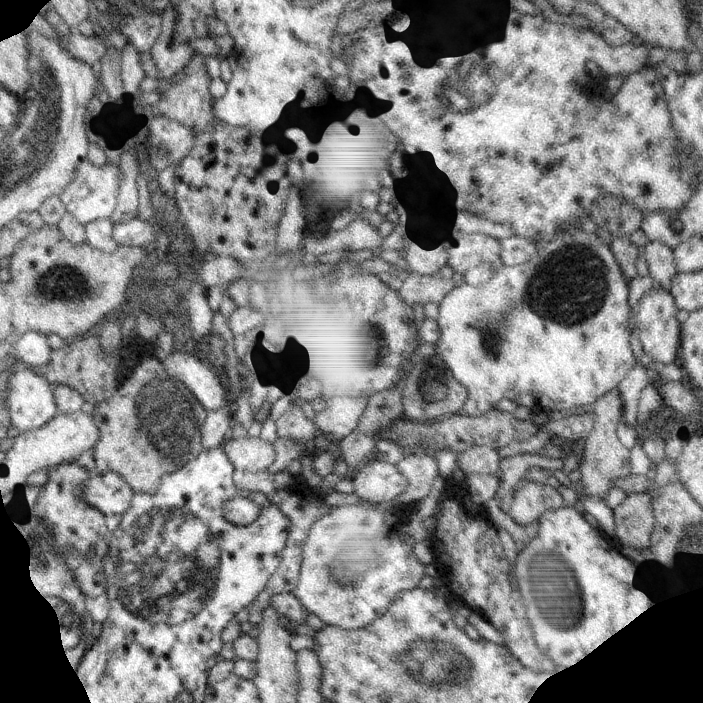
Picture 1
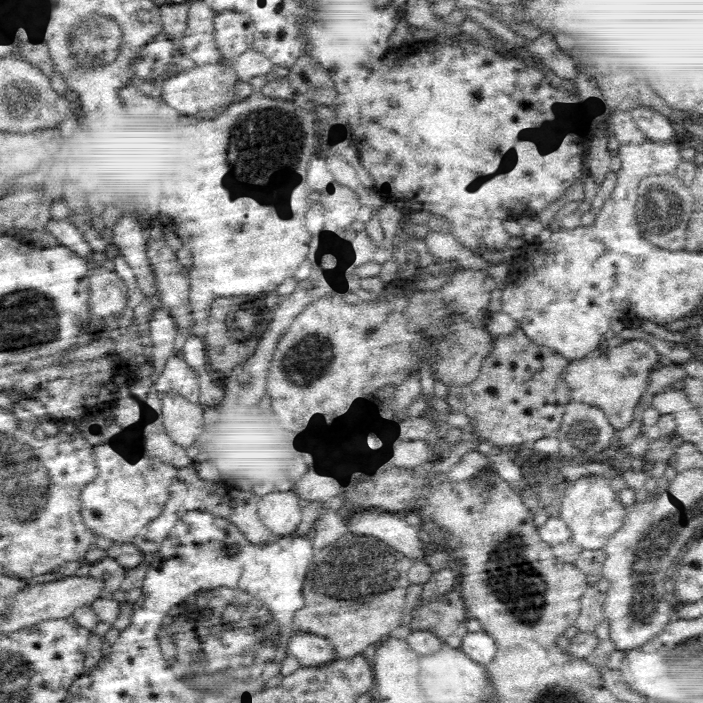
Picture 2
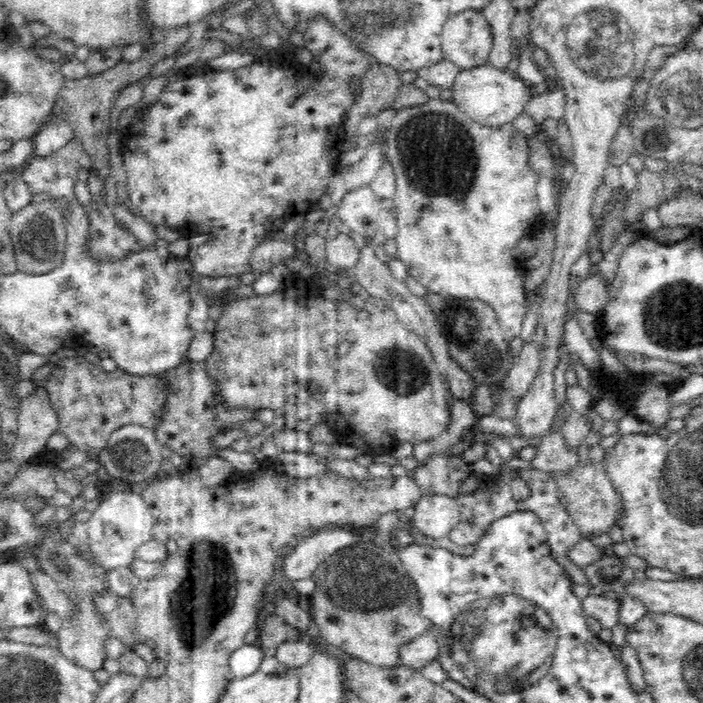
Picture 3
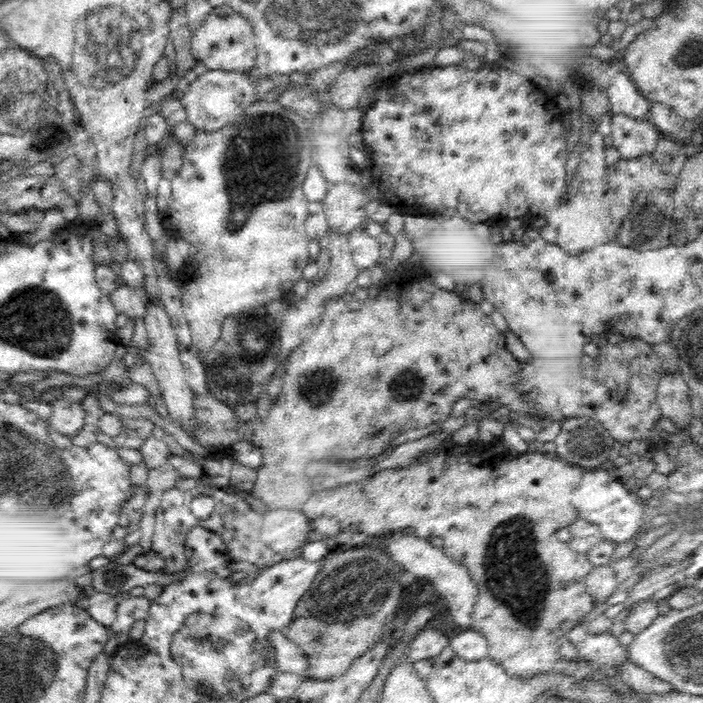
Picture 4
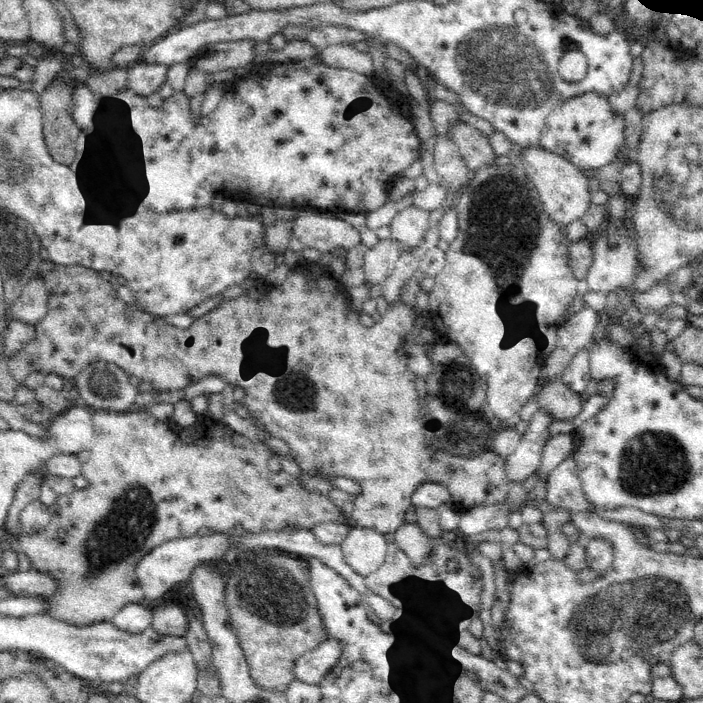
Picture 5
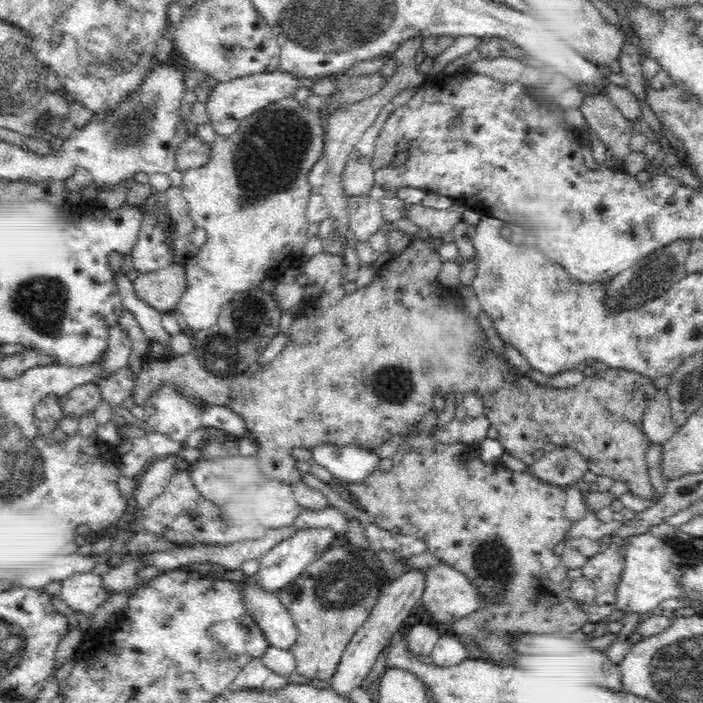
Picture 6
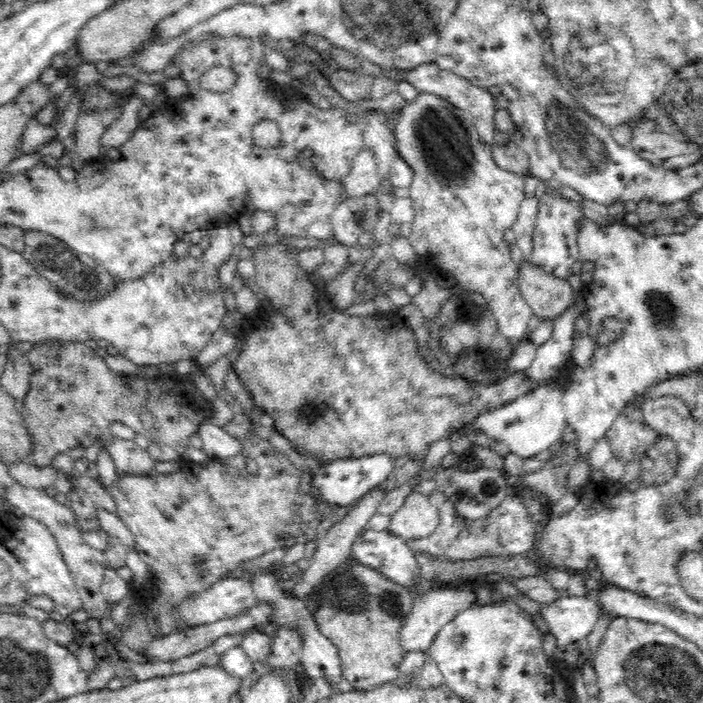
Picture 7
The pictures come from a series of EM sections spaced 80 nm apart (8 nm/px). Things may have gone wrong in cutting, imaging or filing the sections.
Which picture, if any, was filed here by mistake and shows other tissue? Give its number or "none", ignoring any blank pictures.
none

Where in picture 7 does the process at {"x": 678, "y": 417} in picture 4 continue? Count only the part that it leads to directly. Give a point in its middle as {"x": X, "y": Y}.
{"x": 17, "y": 378}

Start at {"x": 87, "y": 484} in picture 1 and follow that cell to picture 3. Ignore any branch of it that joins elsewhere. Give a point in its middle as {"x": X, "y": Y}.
{"x": 421, "y": 651}

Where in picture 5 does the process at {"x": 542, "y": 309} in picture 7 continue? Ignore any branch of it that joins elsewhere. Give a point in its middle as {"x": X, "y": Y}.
{"x": 555, "y": 396}

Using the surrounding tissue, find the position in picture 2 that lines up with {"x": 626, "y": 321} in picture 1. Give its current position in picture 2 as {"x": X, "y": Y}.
{"x": 212, "y": 111}

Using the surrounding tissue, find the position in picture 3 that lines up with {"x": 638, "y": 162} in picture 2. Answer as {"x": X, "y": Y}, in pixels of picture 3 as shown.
{"x": 63, "y": 183}

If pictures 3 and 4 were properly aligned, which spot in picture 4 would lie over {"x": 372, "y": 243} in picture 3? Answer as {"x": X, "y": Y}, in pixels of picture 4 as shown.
{"x": 332, "y": 247}

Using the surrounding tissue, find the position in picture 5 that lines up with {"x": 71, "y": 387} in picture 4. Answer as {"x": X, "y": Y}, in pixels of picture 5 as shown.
{"x": 608, "y": 513}

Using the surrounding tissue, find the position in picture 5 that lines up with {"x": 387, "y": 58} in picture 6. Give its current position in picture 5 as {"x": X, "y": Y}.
{"x": 447, "y": 96}

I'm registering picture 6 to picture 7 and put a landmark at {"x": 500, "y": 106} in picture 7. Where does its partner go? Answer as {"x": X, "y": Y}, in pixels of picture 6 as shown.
{"x": 210, "y": 105}

